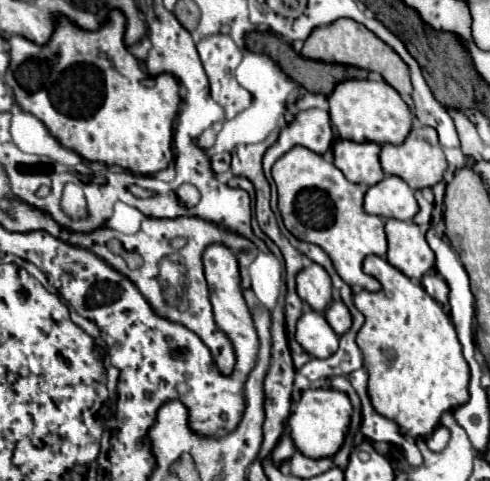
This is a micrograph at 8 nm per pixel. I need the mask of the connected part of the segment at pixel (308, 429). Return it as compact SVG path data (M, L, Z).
M307 389L301 393L301 399L295 407L295 411L289 415L287 419L287 425L291 429L291 439L295 443L295 447L307 455L307 457L313 457L313 459L319 459L319 457L333 457L345 435L347 435L347 427L349 427L349 417L351 417L351 401L345 393L337 391L337 389Z

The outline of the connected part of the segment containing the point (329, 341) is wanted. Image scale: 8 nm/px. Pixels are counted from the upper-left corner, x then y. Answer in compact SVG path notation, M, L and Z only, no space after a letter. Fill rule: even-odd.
M307 311L301 315L295 339L309 355L315 355L319 359L333 355L333 351L337 351L339 347L339 337L319 311Z

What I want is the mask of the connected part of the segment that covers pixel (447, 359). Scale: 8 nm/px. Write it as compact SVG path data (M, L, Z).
M369 255L363 261L363 271L383 285L379 293L361 291L355 295L355 305L365 315L357 345L369 373L371 403L379 415L393 419L403 435L427 437L445 411L469 401L469 365L461 355L455 327L439 303L387 259Z

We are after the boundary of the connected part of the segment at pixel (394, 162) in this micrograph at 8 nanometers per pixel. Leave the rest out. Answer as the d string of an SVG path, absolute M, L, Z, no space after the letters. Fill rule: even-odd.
M421 127L421 129L411 129L411 133L401 145L385 143L381 147L381 167L387 175L401 177L411 189L423 189L423 187L433 187L443 179L447 161L443 149L439 147L437 133L431 127Z

